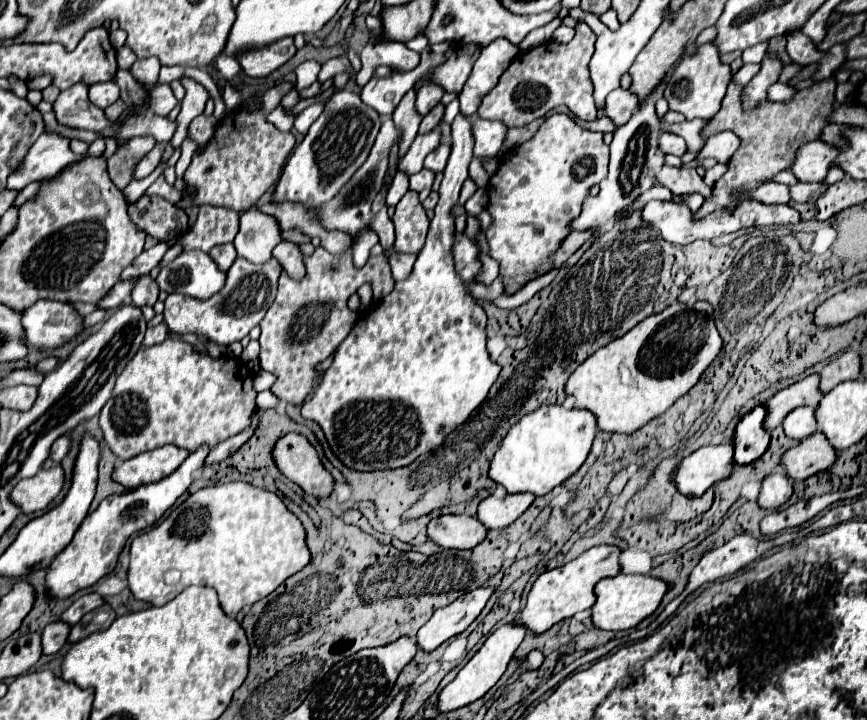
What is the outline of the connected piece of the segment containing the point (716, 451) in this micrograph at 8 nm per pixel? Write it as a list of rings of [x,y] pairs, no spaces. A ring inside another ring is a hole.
[[[732,444],[724,446],[702,446],[686,456],[672,472],[670,480],[676,490],[684,496],[698,498],[712,484],[724,480],[732,470]]]

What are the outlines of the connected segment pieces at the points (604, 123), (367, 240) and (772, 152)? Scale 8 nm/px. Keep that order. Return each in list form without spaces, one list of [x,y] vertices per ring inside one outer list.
[[[568,112],[568,116],[574,120],[574,122],[580,122],[580,126],[582,128],[586,128],[586,130],[594,130],[594,132],[602,132],[602,134],[606,134],[606,132],[614,132],[614,124],[608,124],[608,118],[606,116],[602,116],[602,118],[596,118],[596,120],[592,120],[592,122],[582,122],[582,120],[578,120],[576,116],[572,116],[570,112]]]
[[[366,232],[360,238],[352,238],[352,250],[354,250],[354,264],[364,266],[368,260],[368,250],[378,244],[378,236],[374,232]]]
[[[826,78],[822,82],[814,82],[810,88],[796,92],[788,102],[760,102],[758,108],[752,108],[748,112],[742,110],[742,90],[744,86],[730,82],[720,112],[702,128],[704,138],[724,130],[734,132],[740,138],[740,148],[730,158],[728,172],[714,186],[714,200],[720,202],[720,206],[726,204],[728,192],[732,188],[752,188],[756,184],[762,184],[766,178],[788,170],[796,148],[820,136],[820,130],[828,124],[826,116],[832,112],[836,80]]]

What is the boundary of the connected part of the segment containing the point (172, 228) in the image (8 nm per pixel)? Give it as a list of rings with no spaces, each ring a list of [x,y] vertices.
[[[142,196],[128,206],[134,226],[156,240],[178,238],[188,228],[188,216],[178,206],[160,196]]]

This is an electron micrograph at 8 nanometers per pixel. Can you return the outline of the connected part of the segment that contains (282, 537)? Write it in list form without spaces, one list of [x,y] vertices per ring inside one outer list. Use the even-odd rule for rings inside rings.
[[[230,482],[222,486],[208,486],[192,494],[176,510],[170,512],[156,528],[138,534],[132,540],[130,548],[130,568],[128,568],[128,588],[130,592],[144,602],[162,606],[172,600],[182,588],[190,584],[202,584],[214,588],[220,600],[220,608],[228,616],[236,616],[244,606],[250,606],[272,590],[276,590],[286,578],[302,570],[310,560],[306,546],[306,534],[300,520],[286,510],[284,502],[268,490],[254,488],[246,482]],[[170,568],[176,568],[182,578],[176,586],[168,586],[162,580],[162,574]]]

